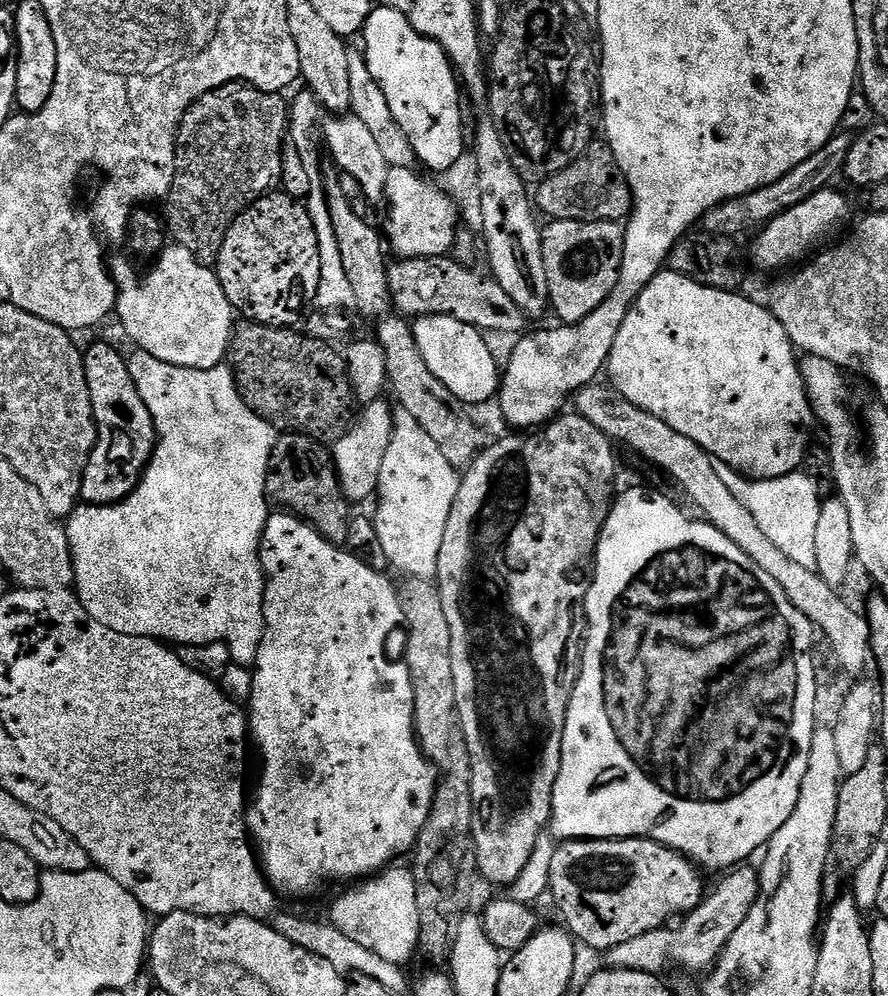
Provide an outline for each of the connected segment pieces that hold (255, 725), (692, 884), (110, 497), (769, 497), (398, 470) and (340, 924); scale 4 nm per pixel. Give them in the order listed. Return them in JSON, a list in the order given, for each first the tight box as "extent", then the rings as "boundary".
[{"extent":[246,514,438,896],"boundary":[[[272,514],[269,515],[266,526],[264,527],[264,537],[260,540],[260,561],[264,567],[264,637],[258,650],[258,658],[254,665],[252,677],[254,678],[254,694],[250,701],[250,711],[247,713],[250,725],[250,736],[254,741],[256,739],[256,748],[260,751],[260,781],[256,784],[256,804],[249,803],[246,808],[246,819],[248,821],[248,831],[251,839],[254,841],[255,851],[258,853],[258,859],[262,865],[262,871],[268,878],[269,884],[277,893],[285,892],[288,896],[312,896],[319,890],[323,884],[328,884],[331,880],[352,880],[348,882],[360,882],[381,870],[387,869],[393,863],[396,852],[411,853],[416,846],[416,840],[420,836],[420,831],[426,826],[428,815],[432,809],[432,803],[436,798],[436,789],[438,787],[438,772],[435,772],[433,761],[424,755],[424,749],[418,743],[416,727],[414,726],[414,686],[410,678],[410,670],[407,664],[394,661],[388,657],[388,652],[384,647],[388,644],[388,639],[392,636],[392,631],[396,627],[404,624],[404,611],[400,605],[400,593],[397,585],[391,584],[385,573],[370,570],[358,557],[353,556],[351,552],[343,547],[330,543],[326,538],[322,538],[309,524],[291,514]]]},{"extent":[548,840,706,954],"boundary":[[[566,840],[552,849],[548,892],[564,919],[563,927],[581,945],[584,943],[588,948],[597,948],[600,954],[604,954],[609,948],[630,942],[630,938],[665,927],[672,915],[680,918],[695,910],[706,895],[700,875],[701,869],[688,857],[656,840]]]},{"extent":[80,344,156,505],"boundary":[[[92,344],[83,357],[96,419],[96,445],[84,471],[80,499],[85,505],[117,504],[139,486],[144,467],[156,448],[156,427],[134,378],[130,378],[127,359],[120,357],[114,345]]]},{"extent":[716,463,822,567],"boundary":[[[717,463],[716,470],[730,494],[734,494],[734,498],[738,498],[738,502],[742,502],[750,514],[754,514],[758,530],[762,530],[762,534],[766,534],[766,538],[770,538],[770,542],[774,542],[774,546],[786,554],[786,558],[794,558],[798,566],[816,567],[814,534],[817,533],[822,499],[816,482],[808,474],[797,470],[773,480],[749,480],[725,464]]]},{"extent":[374,407,461,580],"boundary":[[[397,407],[394,412],[394,434],[390,438],[390,447],[386,449],[386,458],[382,462],[380,475],[380,505],[374,511],[378,539],[386,549],[386,558],[393,569],[397,568],[408,578],[432,580],[438,570],[438,550],[442,550],[442,534],[446,534],[446,518],[454,506],[458,494],[461,473],[446,460],[442,450],[414,418],[404,408]]]},{"extent":[330,867,420,965],"boundary":[[[389,867],[344,892],[332,906],[330,922],[346,938],[374,950],[391,964],[407,965],[407,960],[417,955],[420,947],[420,919],[418,918],[418,890],[407,867]]]}]

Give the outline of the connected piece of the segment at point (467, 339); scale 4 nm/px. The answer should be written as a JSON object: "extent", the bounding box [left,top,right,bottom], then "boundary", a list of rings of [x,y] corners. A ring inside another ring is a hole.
{"extent":[412,316,502,406],"boundary":[[[422,316],[412,324],[412,333],[434,378],[438,378],[438,382],[462,403],[469,406],[484,404],[497,395],[502,372],[498,364],[496,368],[496,356],[479,328],[449,316]]]}

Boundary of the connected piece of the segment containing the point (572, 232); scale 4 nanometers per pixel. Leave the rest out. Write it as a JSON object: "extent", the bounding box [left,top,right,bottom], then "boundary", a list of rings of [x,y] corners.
{"extent":[540,220,624,324],"boundary":[[[554,220],[543,225],[540,233],[542,242],[542,262],[546,266],[546,282],[550,286],[548,302],[551,311],[556,311],[557,321],[565,324],[577,324],[586,318],[586,314],[594,314],[602,302],[614,290],[614,282],[620,280],[622,266],[622,250],[624,249],[624,228],[614,220],[598,222],[582,222],[581,220]]]}

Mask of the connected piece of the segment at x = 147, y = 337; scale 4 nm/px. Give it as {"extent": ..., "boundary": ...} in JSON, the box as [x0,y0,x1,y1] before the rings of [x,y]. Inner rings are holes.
{"extent":[110,243,234,370],"boundary":[[[178,243],[166,247],[145,276],[139,276],[135,267],[137,265],[124,254],[110,264],[112,281],[116,283],[114,316],[120,319],[125,334],[136,343],[135,347],[146,354],[154,354],[158,362],[170,362],[170,366],[182,366],[190,370],[210,370],[225,363],[228,346],[232,343],[234,309],[215,271],[209,265],[197,262],[194,254]]]}

